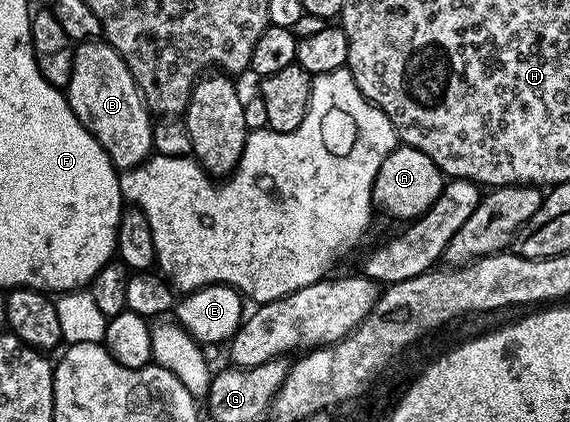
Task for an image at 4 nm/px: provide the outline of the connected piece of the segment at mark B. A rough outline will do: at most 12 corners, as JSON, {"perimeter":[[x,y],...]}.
{"perimeter":[[108,43],[76,48],[67,98],[114,167],[154,154],[154,116]]}

